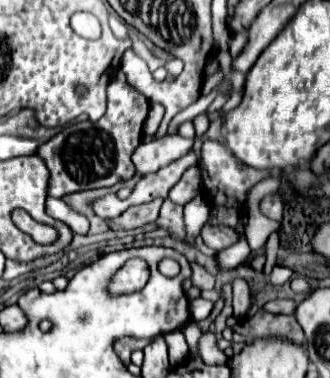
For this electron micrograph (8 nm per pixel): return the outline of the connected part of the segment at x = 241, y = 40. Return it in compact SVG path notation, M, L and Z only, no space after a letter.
M233 34L233 36L229 38L229 54L231 54L233 58L241 52L241 48L245 46L245 40L247 40L245 34Z

